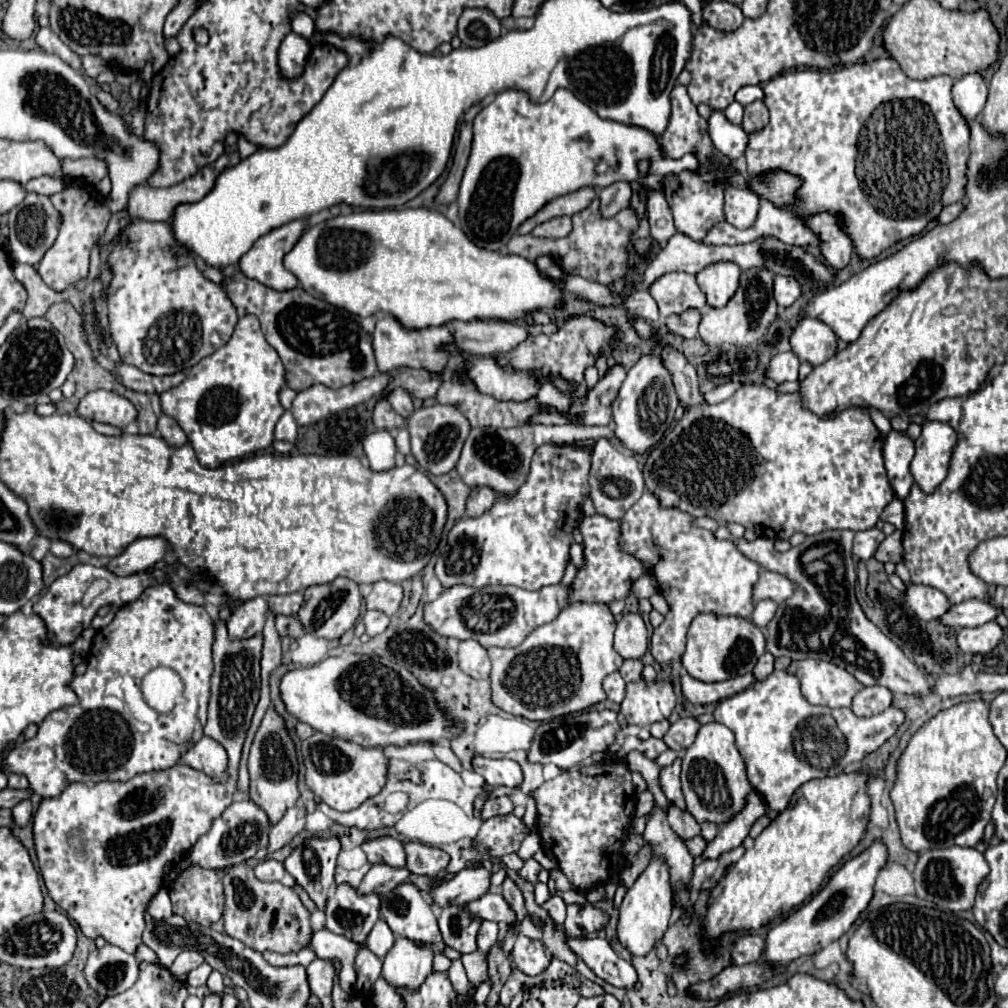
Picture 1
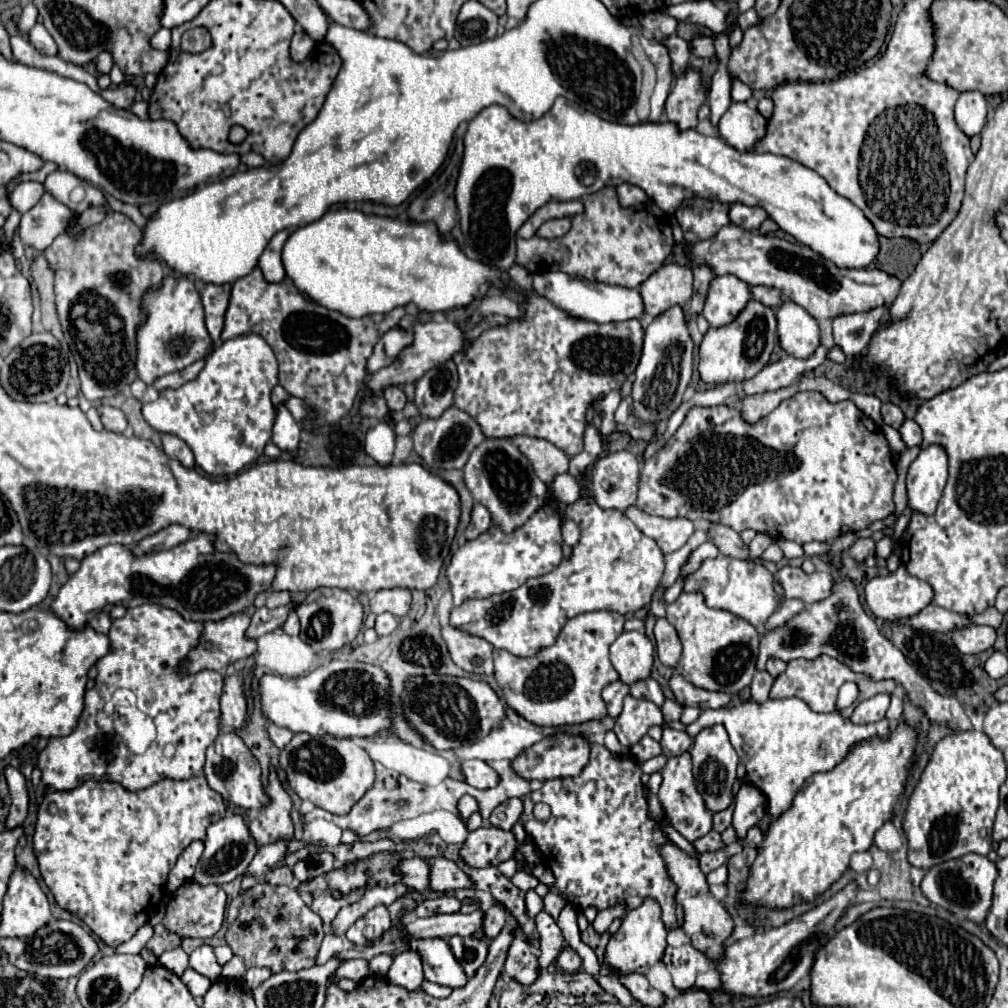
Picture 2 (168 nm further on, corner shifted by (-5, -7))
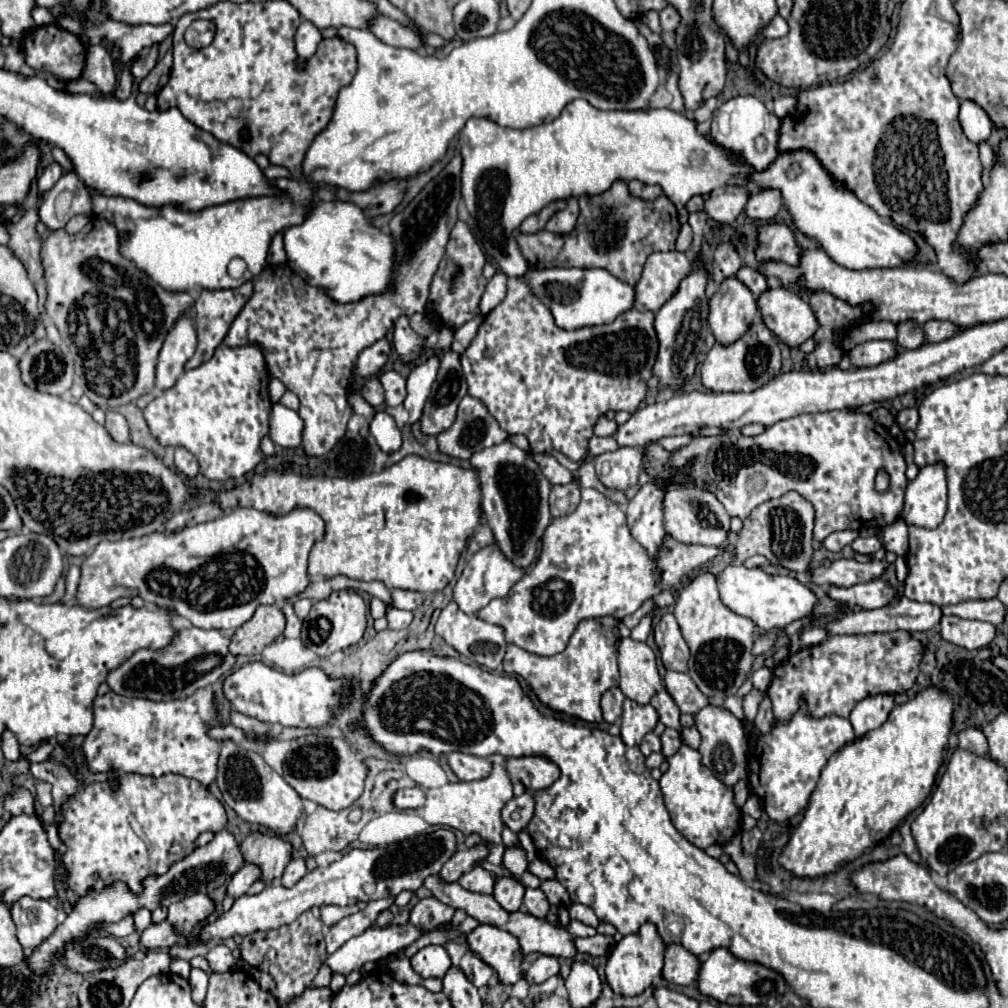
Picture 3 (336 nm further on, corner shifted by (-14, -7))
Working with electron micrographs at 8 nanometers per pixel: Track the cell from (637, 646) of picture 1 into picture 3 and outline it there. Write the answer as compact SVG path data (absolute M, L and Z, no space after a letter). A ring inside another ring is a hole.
M624 638L618 652L620 690L638 704L648 704L662 688L662 678L656 666L656 654L646 642Z

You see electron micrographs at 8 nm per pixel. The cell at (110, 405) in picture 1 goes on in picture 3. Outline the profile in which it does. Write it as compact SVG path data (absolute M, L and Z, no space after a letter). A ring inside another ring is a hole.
M108 410L106 412L106 430L110 432L110 436L116 440L116 442L128 442L130 440L130 428L128 428L128 422L126 418L116 412L116 410Z

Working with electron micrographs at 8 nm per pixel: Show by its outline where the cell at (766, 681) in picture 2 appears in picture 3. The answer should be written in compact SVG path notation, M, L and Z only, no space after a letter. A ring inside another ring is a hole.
M764 692L764 698L760 702L760 708L758 708L758 716L754 720L754 726L760 730L760 732L768 732L768 728L772 728L772 722L774 722L774 714L772 714L772 700L770 696Z

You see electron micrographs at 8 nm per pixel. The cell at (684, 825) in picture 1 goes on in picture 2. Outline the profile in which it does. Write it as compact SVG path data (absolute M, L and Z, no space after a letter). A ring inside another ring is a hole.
M711 830L709 834L705 834L703 838L699 838L699 840L693 842L693 844L695 844L695 848L697 848L699 852L721 850L721 848L725 848L725 842L721 840L721 832L715 832L715 830Z

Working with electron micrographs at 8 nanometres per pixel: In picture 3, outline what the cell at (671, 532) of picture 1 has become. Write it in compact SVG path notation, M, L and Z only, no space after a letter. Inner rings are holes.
M726 566L718 574L718 590L722 602L736 614L750 618L758 628L784 628L794 620L800 620L812 612L816 596L804 584L800 584L792 576L770 576L762 568L746 568L746 566Z

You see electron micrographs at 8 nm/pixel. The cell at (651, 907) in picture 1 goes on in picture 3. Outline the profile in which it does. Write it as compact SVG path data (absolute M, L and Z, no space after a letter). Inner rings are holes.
M646 922L638 928L638 932L624 936L612 950L608 964L606 964L606 978L616 992L624 996L636 996L644 992L648 986L652 986L652 980L656 974L662 974L662 964L664 964L664 950L666 944L662 942L656 924Z

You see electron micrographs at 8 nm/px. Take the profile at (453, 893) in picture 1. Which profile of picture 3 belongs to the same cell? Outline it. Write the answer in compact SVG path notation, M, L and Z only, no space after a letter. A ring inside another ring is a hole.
M424 898L420 900L412 912L410 912L410 922L422 926L424 930L434 930L436 926L450 922L454 916L454 908L448 904L442 904L436 898Z

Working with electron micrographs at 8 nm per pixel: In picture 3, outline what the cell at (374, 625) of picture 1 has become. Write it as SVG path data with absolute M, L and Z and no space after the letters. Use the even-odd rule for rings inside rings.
M388 608L388 628L390 630L402 630L412 622L412 612L408 610L398 610L398 608Z

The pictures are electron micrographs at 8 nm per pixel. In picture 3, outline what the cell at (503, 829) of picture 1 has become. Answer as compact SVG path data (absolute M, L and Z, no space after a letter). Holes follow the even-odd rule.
M484 840L472 848L458 848L454 856L442 866L440 876L448 882L456 882L464 872L470 872L474 866L484 862L488 854L490 854L490 844Z

